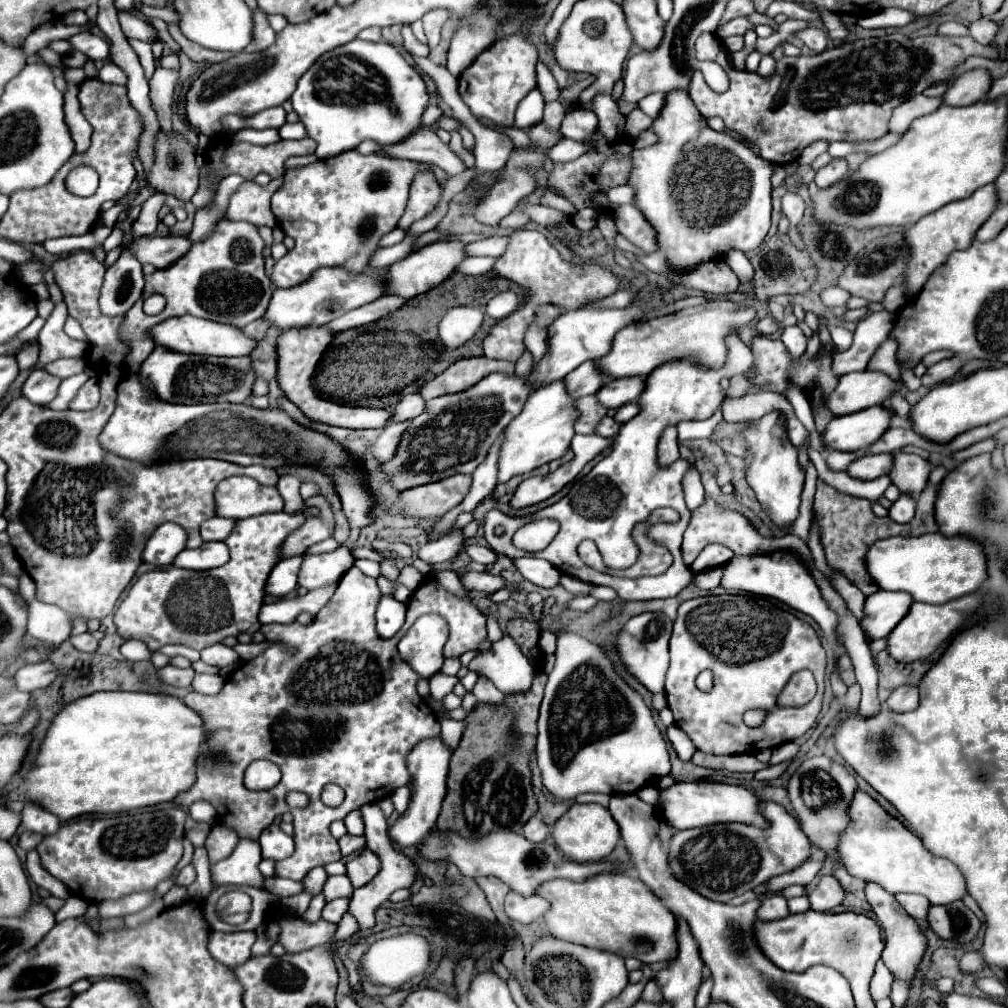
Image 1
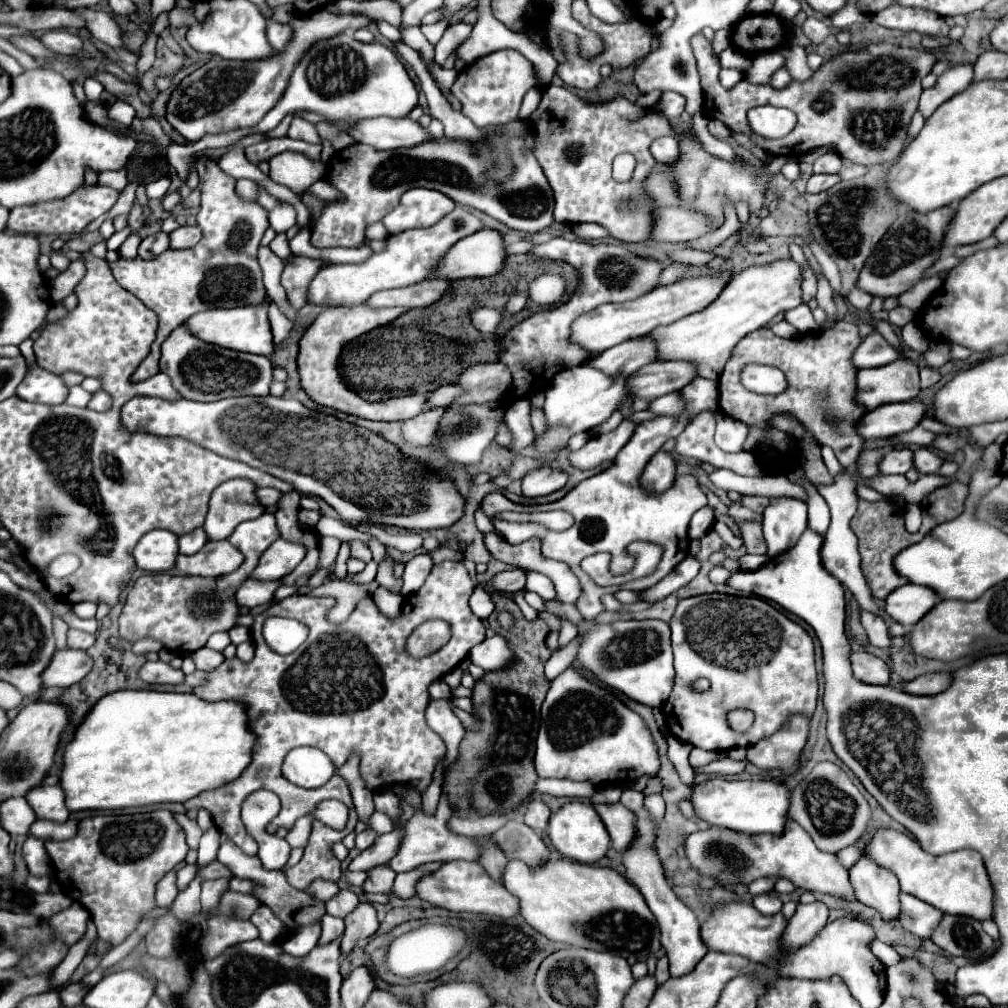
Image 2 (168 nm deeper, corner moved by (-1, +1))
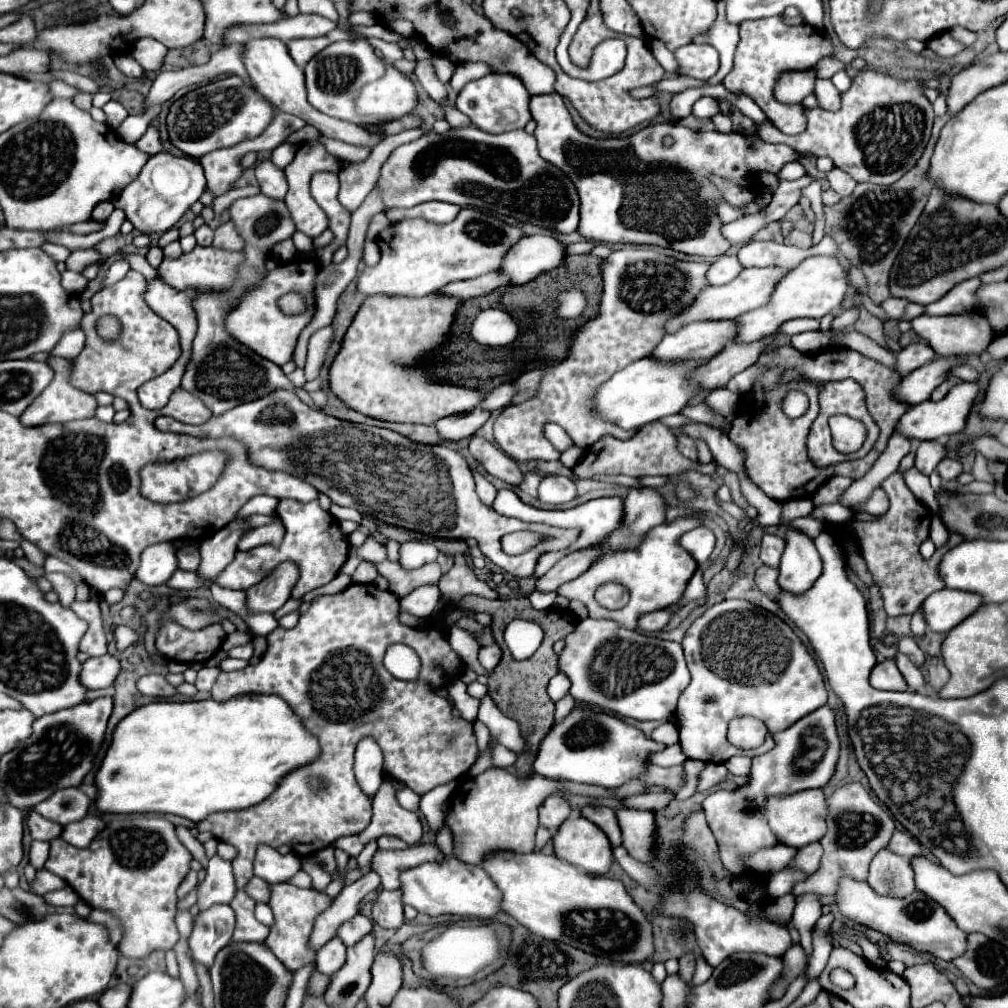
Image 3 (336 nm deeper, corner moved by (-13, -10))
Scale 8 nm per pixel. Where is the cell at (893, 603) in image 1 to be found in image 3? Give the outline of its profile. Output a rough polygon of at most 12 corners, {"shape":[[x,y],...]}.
{"shape":[[938,590],[922,604],[934,632],[948,632],[982,606],[980,594]]}

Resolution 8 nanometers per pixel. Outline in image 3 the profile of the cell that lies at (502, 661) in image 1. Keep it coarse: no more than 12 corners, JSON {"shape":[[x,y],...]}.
{"shape":[[498,644],[480,646],[478,660],[486,672],[500,662]]}

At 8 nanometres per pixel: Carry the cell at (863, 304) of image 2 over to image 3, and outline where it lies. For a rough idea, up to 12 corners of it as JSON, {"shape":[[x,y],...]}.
{"shape":[[888,298],[882,308],[890,318],[900,320],[910,302]]}

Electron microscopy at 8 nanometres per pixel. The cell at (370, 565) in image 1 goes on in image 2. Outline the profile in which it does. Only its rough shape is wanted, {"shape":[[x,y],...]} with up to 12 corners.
{"shape":[[350,541],[350,555],[362,559],[372,561],[368,545],[360,541]]}

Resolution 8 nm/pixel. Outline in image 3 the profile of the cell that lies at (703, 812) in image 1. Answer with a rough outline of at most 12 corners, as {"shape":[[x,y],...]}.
{"shape":[[822,790],[770,798],[770,828],[802,848],[826,834]]}

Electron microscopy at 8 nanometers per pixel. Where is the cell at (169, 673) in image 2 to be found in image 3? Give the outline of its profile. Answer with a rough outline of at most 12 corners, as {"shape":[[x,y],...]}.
{"shape":[[162,674],[142,676],[136,682],[144,696],[170,698],[176,688]]}

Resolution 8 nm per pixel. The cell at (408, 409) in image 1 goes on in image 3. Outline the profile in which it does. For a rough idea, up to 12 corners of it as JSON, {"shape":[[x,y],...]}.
{"shape":[[502,384],[480,408],[502,410],[516,396],[514,384]]}

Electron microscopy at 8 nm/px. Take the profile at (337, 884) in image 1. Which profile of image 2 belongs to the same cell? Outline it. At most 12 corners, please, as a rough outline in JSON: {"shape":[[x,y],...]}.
{"shape":[[340,889],[328,899],[326,913],[348,915],[358,905],[352,889]]}

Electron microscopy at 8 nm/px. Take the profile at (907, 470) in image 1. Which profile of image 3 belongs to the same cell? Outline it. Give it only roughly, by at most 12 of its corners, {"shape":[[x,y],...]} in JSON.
{"shape":[[944,458],[938,474],[944,482],[962,474],[960,460]]}

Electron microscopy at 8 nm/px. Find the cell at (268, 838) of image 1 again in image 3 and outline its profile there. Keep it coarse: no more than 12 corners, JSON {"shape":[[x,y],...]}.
{"shape":[[260,846],[254,876],[268,884],[288,882],[300,870],[294,852],[282,856]]}

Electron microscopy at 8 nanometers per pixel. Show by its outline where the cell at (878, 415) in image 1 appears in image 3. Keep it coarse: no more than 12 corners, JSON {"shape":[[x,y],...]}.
{"shape":[[958,382],[940,402],[916,404],[896,430],[940,440],[966,428],[980,388]]}

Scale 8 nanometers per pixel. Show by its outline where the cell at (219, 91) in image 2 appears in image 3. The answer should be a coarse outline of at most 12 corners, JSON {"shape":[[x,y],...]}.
{"shape":[[228,76],[178,98],[168,136],[198,154],[256,138],[272,106]]}

